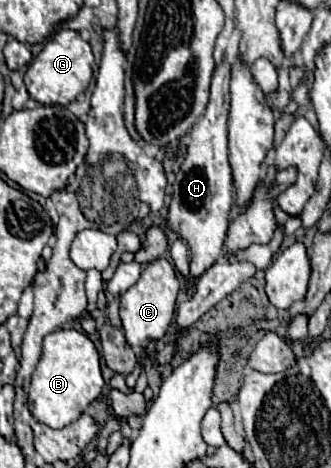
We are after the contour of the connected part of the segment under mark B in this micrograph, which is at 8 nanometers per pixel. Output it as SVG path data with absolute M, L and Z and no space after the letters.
M60 329L44 337L44 351L30 385L30 413L40 423L62 429L74 423L86 407L100 395L104 379L100 373L100 355L88 335L76 329Z

